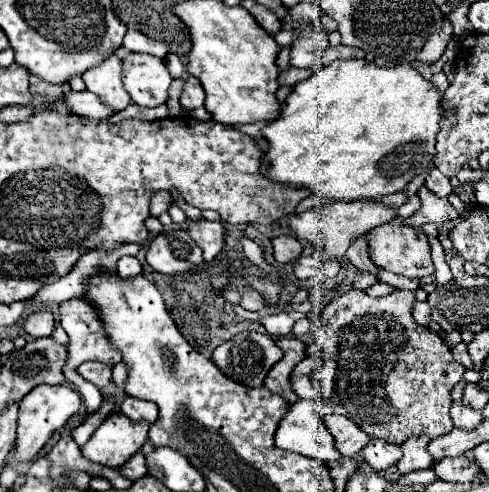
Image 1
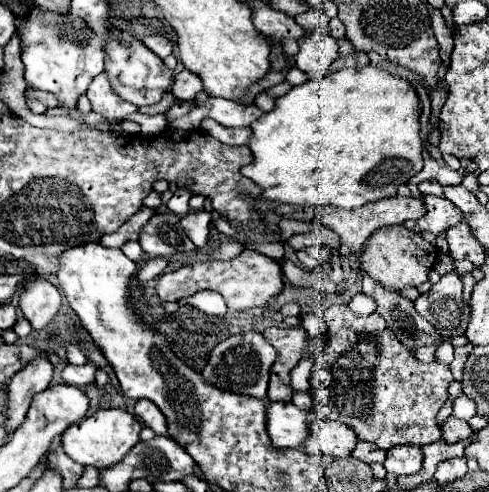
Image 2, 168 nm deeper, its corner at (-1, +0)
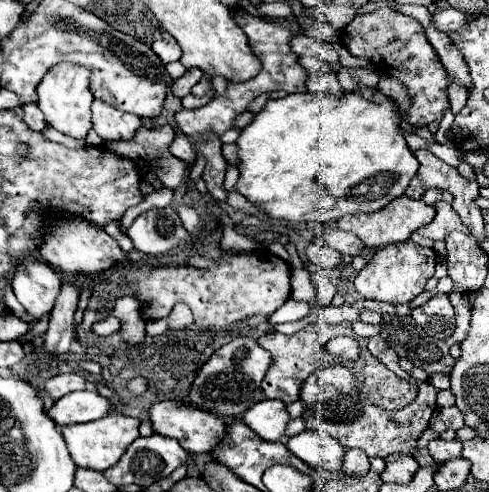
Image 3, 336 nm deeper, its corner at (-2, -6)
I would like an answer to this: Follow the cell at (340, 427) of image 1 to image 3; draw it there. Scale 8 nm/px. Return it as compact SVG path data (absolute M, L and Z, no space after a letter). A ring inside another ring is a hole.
M303 431L289 437L287 449L315 469L339 469L347 451L341 443L337 443L337 439L331 435L321 435L319 431Z

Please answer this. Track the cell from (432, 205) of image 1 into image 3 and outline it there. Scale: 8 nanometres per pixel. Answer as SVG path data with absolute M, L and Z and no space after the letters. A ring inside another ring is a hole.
M445 201L435 203L435 211L437 211L435 219L429 225L421 227L417 231L419 235L437 241L437 239L445 239L451 231L467 231L467 227L461 223L461 217L453 211L453 207L449 203L445 203Z

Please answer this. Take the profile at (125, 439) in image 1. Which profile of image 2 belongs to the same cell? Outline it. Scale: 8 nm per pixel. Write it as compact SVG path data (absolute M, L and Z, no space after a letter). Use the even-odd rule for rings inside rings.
M100 409L94 415L86 417L84 421L78 421L76 425L70 425L62 433L62 447L68 457L72 457L80 465L90 465L98 469L106 469L116 465L126 457L126 453L140 441L140 429L142 423L130 415L126 409Z

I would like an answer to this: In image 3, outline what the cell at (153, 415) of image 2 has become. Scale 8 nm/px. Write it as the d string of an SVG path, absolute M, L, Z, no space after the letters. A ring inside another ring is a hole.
M161 401L155 403L149 409L149 419L153 423L153 431L157 435L165 435L165 437L173 437L179 441L179 445L191 453L211 453L211 449L217 445L217 441L225 435L225 427L221 423L221 419L213 413L195 409L191 405L185 403L173 403L173 401Z

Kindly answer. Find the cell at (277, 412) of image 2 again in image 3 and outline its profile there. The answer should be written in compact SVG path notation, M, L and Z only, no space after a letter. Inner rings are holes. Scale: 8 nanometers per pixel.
M265 399L255 403L249 411L243 413L243 421L265 441L277 443L283 441L285 437L285 429L287 423L291 421L287 409L283 407L285 403L281 401L273 401L273 399Z

